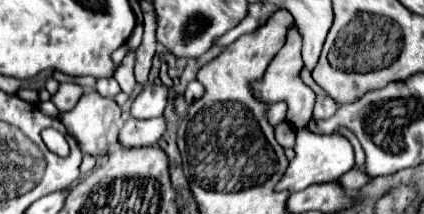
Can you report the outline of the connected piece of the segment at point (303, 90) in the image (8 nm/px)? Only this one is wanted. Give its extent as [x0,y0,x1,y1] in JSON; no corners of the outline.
[253,28,315,128]

